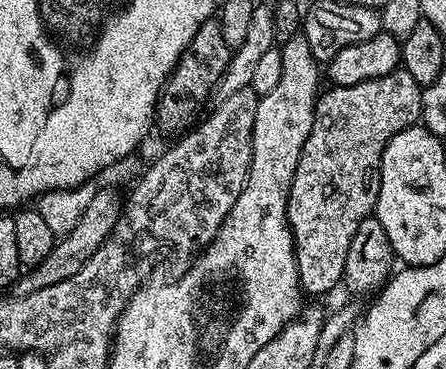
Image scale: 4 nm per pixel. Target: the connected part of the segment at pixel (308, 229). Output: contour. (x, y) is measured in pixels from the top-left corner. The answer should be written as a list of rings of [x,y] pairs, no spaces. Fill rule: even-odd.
[[[398,68],[387,76],[379,76],[363,84],[333,86],[318,97],[311,132],[303,144],[287,200],[287,220],[293,233],[293,244],[297,247],[297,271],[301,289],[306,295],[329,294],[336,286],[342,285],[345,276],[343,264],[347,264],[351,236],[355,236],[355,228],[359,228],[359,224],[363,224],[363,220],[377,208],[383,148],[395,132],[403,132],[403,128],[421,122],[422,89],[411,72]]]

